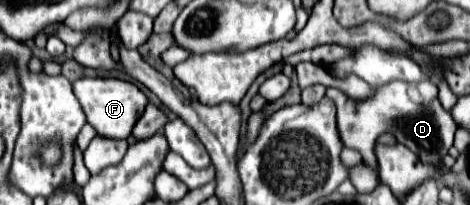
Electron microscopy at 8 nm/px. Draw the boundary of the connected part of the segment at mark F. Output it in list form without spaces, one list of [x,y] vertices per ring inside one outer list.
[[[80,78],[74,84],[74,94],[86,114],[86,122],[104,138],[128,138],[136,120],[142,116],[148,98],[136,84],[118,78]]]

